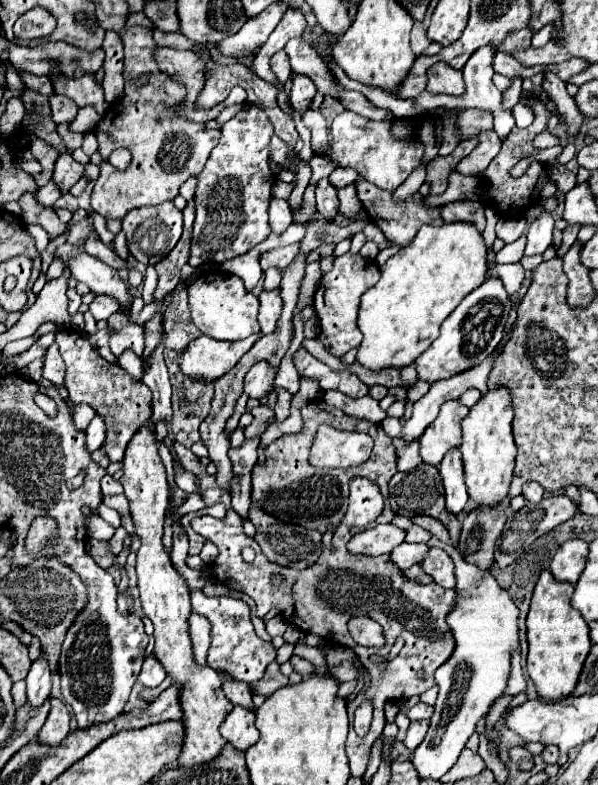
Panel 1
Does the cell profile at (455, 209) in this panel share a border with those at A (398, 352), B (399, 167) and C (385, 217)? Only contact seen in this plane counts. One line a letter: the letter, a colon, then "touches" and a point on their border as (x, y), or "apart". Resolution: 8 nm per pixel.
A: touches (465, 222)
B: apart
C: touches (441, 215)

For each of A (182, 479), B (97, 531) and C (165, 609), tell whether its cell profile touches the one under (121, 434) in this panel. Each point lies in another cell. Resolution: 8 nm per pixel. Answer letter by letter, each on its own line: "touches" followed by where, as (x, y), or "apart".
A: apart
B: apart
C: touches (131, 438)

